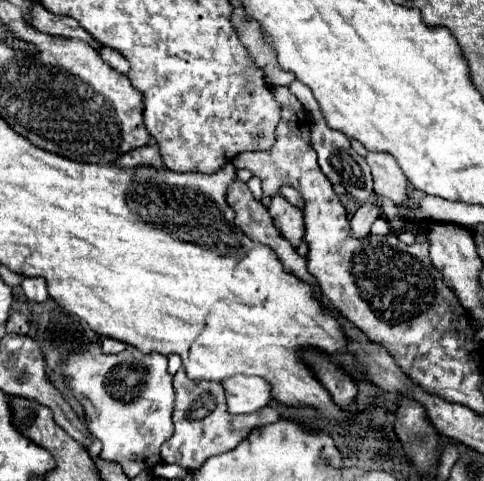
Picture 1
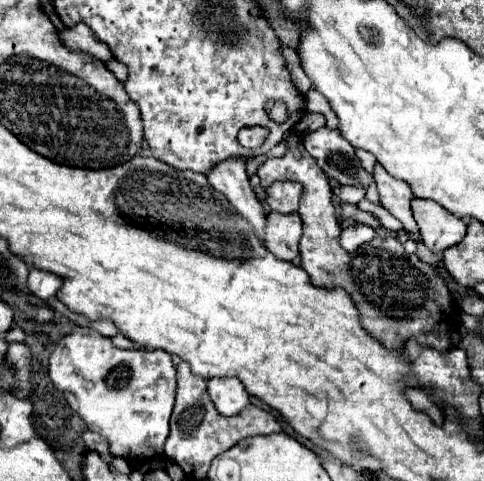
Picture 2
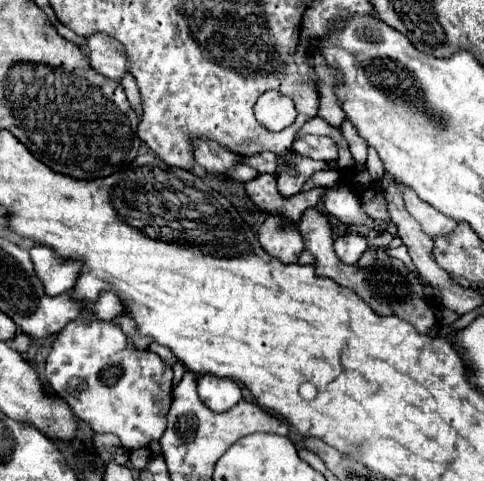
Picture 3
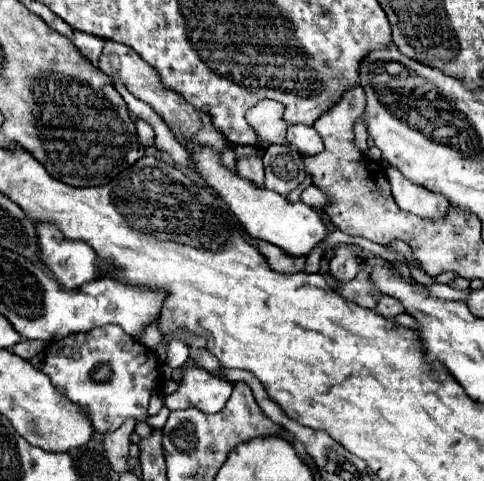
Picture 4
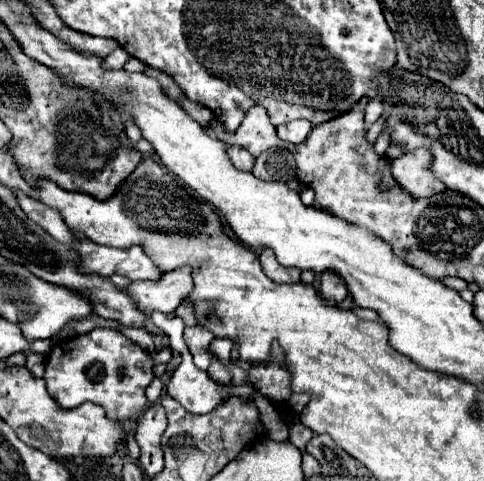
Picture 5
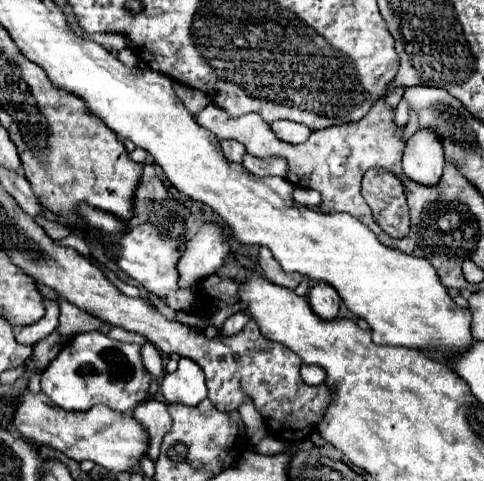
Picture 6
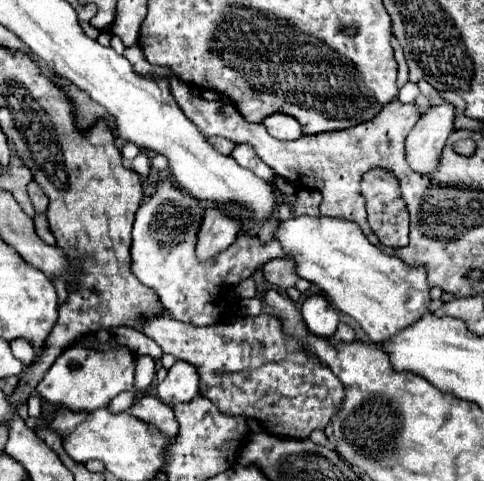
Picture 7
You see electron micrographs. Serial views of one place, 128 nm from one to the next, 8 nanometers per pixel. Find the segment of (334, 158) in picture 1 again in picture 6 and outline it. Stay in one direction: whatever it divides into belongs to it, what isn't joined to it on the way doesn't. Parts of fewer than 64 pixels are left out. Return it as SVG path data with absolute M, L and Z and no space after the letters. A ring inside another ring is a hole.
M276 120L270 124L274 134L284 142L304 142L310 136L310 128L304 128L304 124L292 122L292 120Z

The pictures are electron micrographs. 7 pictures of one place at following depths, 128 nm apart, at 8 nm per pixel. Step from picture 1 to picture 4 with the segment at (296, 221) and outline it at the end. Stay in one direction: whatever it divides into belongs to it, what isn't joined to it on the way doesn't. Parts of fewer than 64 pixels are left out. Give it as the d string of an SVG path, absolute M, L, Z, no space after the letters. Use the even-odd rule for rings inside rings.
M264 240L258 242L258 250L260 254L266 258L266 262L270 264L270 268L274 272L302 272L306 258L304 260L288 260L288 256L284 256L284 252L280 252L280 248L276 248L274 244L268 244Z

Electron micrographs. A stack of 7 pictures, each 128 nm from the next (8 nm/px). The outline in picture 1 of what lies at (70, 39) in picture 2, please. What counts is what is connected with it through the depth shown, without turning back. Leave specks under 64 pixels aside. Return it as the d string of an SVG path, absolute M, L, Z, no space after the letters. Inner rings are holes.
M32 4L30 14L32 14L32 26L36 26L44 34L62 36L62 38L78 38L78 40L88 42L96 50L100 48L100 42L94 40L74 18L56 16L56 14L44 10L44 6L40 6L40 4Z

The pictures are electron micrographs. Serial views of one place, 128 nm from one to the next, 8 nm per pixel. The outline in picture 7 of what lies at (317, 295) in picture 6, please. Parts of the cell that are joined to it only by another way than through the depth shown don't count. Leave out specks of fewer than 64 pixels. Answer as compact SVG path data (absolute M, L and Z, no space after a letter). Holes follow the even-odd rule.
M310 296L302 304L300 314L312 336L320 336L320 338L334 336L338 326L338 312L322 296Z

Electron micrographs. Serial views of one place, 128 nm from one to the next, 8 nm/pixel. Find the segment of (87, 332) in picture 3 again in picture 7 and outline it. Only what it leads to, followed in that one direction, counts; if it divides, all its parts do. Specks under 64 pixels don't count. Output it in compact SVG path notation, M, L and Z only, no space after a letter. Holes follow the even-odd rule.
M70 346L66 348L44 378L36 384L36 392L52 404L62 404L74 412L92 412L96 408L106 408L114 396L126 392L134 386L134 366L136 356L126 348L110 346Z

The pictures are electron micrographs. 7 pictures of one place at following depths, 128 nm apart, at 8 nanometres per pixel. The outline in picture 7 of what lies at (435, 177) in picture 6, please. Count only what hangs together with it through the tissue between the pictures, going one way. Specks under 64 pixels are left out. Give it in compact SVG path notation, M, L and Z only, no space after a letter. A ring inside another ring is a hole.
M444 102L430 106L406 138L406 158L412 170L428 174L440 164L440 152L454 130L454 106Z

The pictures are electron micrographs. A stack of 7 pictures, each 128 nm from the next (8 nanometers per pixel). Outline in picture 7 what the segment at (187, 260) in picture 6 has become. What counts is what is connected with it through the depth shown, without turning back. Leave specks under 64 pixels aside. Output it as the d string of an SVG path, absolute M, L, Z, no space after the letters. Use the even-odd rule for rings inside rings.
M210 206L206 208L204 222L198 232L198 256L200 260L208 260L210 256L216 256L216 252L222 252L228 248L234 240L236 234L244 228L244 222L234 218L232 214Z

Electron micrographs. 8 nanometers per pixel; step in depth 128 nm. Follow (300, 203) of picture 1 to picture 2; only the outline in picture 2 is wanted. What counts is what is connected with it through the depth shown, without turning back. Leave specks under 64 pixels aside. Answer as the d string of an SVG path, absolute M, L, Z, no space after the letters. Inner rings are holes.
M274 182L266 188L266 204L270 210L290 214L298 212L302 186L298 182Z

